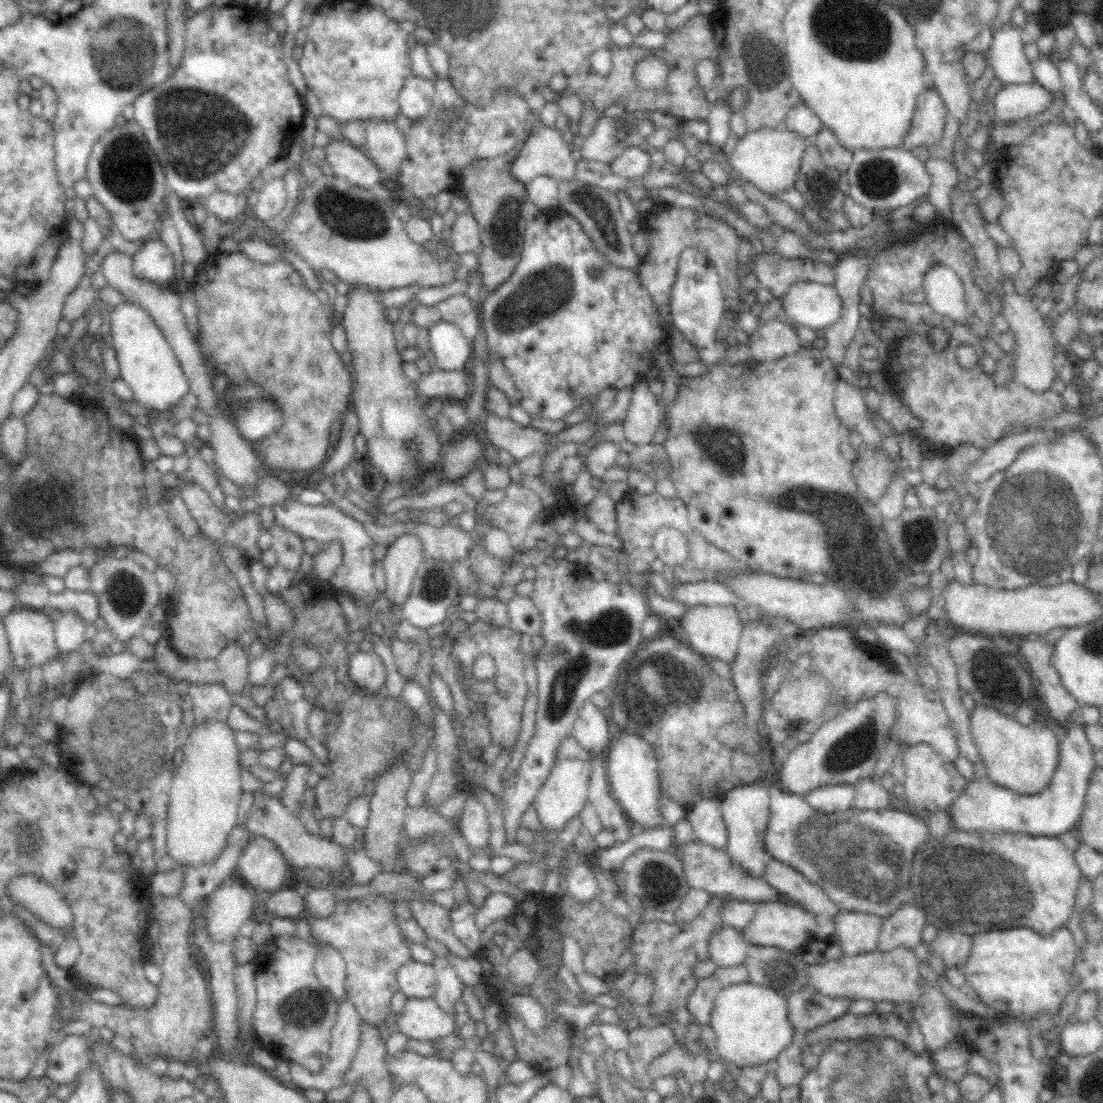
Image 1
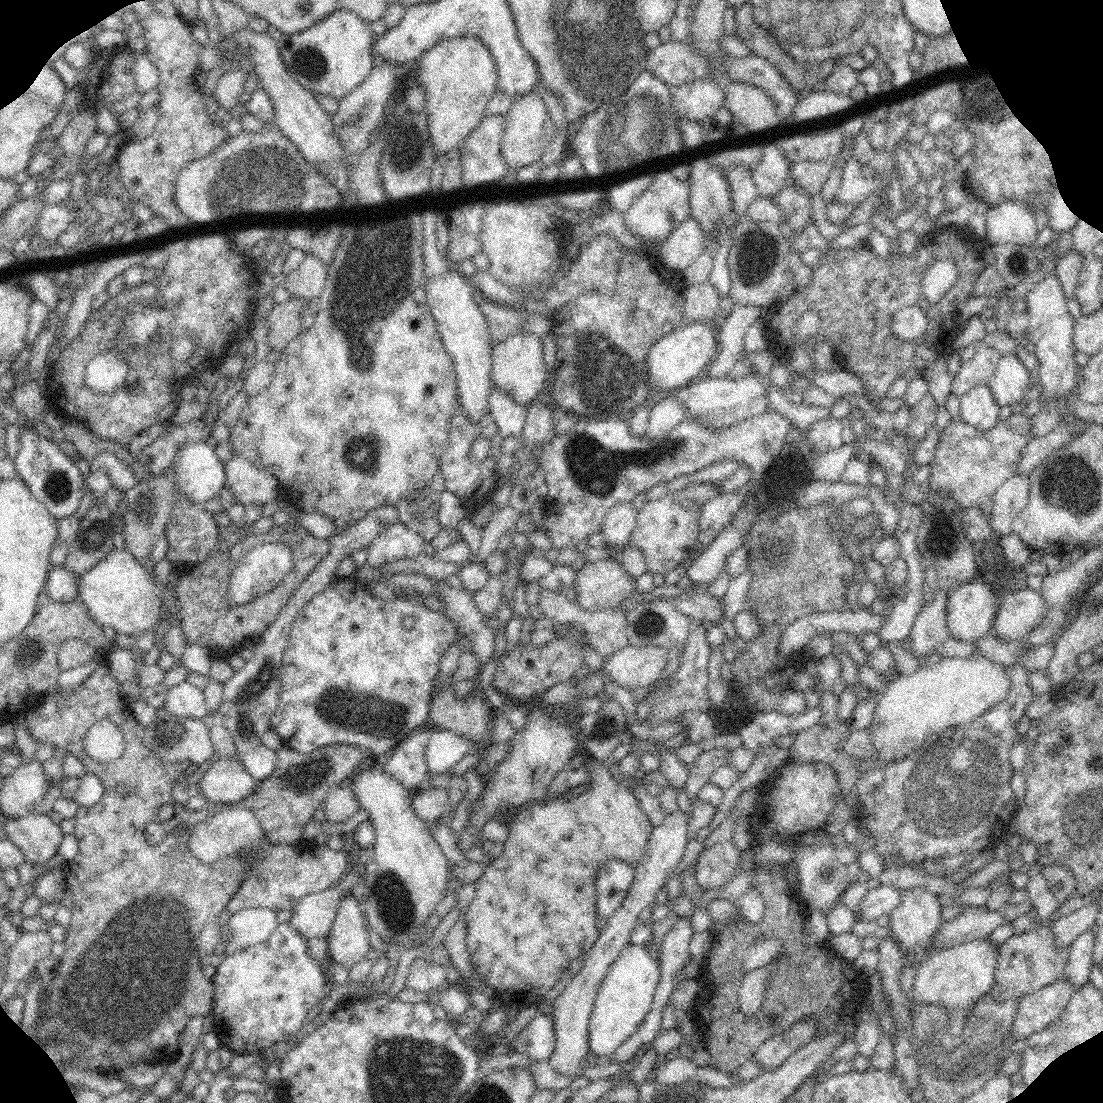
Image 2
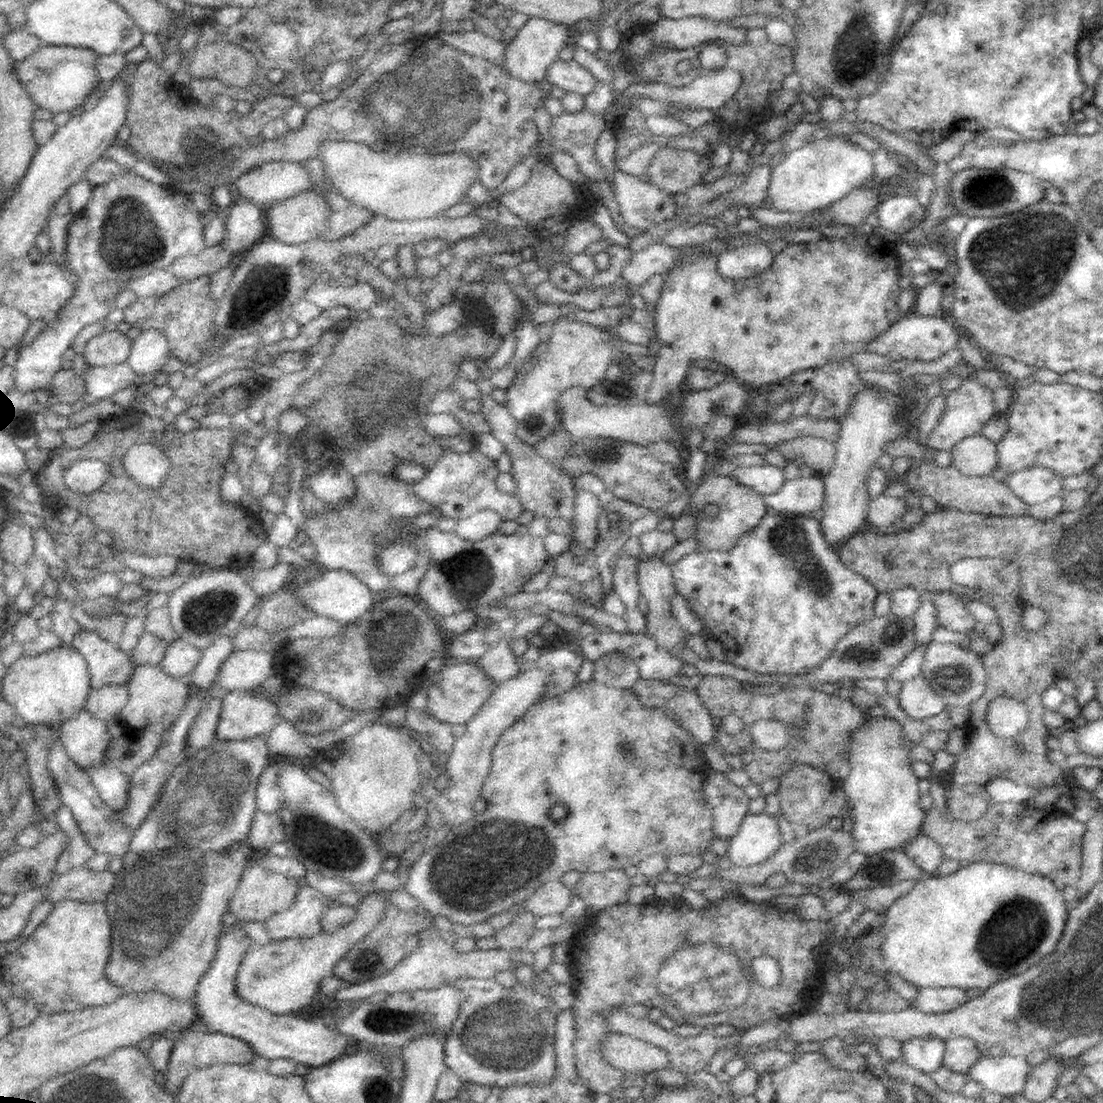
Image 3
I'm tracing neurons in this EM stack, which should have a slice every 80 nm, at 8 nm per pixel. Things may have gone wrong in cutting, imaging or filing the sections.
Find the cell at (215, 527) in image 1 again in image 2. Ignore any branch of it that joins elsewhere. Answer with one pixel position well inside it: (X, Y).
(716, 868)

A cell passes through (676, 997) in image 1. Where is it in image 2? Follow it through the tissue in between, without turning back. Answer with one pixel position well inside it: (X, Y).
(796, 203)

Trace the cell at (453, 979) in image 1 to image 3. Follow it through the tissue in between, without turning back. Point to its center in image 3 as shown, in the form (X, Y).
(102, 383)

